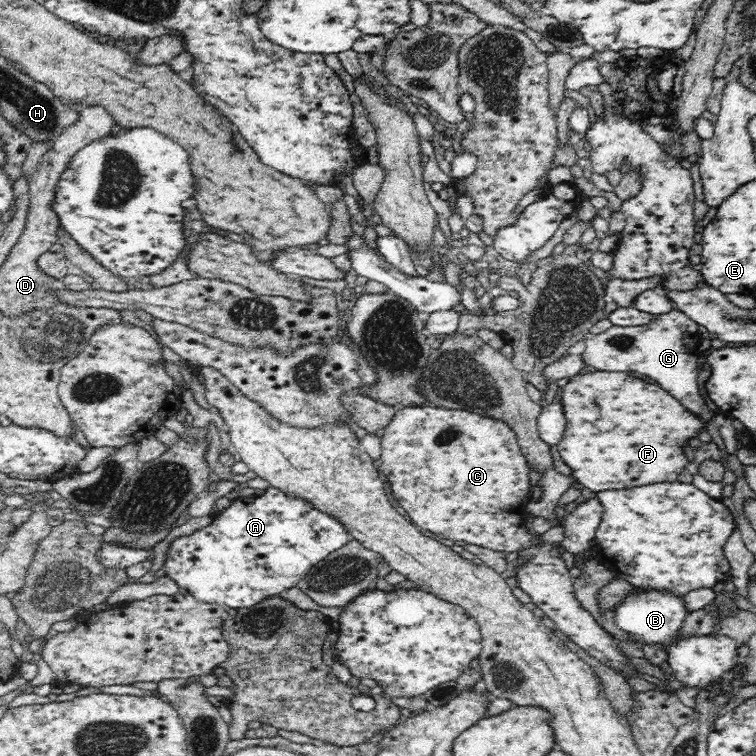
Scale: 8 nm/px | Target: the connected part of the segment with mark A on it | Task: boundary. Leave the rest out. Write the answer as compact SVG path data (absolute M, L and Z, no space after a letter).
M273 486L265 488L262 495L232 500L222 512L211 515L211 519L208 526L190 536L172 540L163 569L180 590L189 592L196 600L225 605L227 608L250 608L265 598L294 588L318 561L353 539L338 519L318 510L306 499L287 495Z

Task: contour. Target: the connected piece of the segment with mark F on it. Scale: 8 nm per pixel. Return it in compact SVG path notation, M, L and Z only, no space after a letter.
M595 371L570 377L563 386L560 401L566 426L557 444L558 454L572 469L573 480L596 493L677 480L678 474L689 464L682 446L706 429L706 422L660 385L626 372Z

